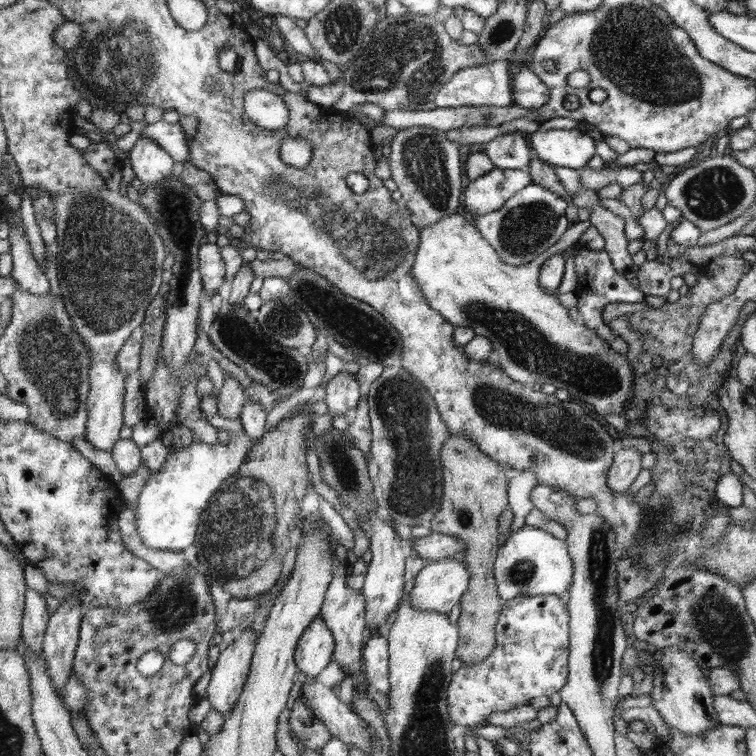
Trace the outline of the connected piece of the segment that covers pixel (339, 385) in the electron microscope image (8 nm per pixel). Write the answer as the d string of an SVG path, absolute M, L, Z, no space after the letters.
M353 368L335 375L326 384L326 404L328 412L334 416L344 416L348 410L358 406L361 390L353 375Z

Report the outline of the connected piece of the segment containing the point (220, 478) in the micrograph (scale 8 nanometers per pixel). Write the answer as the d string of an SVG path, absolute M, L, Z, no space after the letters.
M203 412L201 419L204 419L204 421L207 421L218 430L228 431L232 439L227 444L218 442L213 445L194 440L190 445L170 453L164 461L163 467L150 475L139 494L135 508L140 538L142 538L148 548L158 551L182 552L194 545L198 538L200 519L209 505L212 495L223 486L223 483L228 478L238 472L247 460L247 454L253 444L253 440L242 430L243 426L239 419L228 420L228 418L222 418L217 412L214 414Z

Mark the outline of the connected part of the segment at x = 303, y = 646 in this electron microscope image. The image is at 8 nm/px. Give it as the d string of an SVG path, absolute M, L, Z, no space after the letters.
M322 618L316 619L299 640L296 651L296 664L299 664L300 673L307 678L318 677L318 674L328 666L332 650L334 650L333 632Z

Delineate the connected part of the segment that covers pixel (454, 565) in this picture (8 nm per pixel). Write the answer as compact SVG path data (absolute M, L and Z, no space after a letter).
M460 556L430 561L416 576L409 600L420 611L448 615L460 603L470 582L471 570Z

